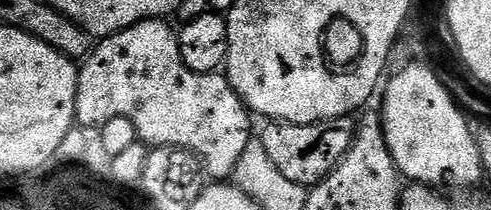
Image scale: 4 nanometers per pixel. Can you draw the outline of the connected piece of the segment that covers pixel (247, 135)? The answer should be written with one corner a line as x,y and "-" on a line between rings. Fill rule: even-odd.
152,19
142,21
128,29
122,29
119,33
114,33
111,37
104,37
92,48
91,53
82,64
79,65
79,82
77,83
77,107
75,108
76,122
85,129
102,129
105,123
109,123
109,119
129,119
129,123
133,123
135,128
135,136
140,142
148,147
173,147
174,149
190,149
192,153
196,153
203,163
203,167
208,178
214,179
216,182
223,183
228,179
234,178
235,168
237,167
237,159
241,159
241,155
245,151
245,147
253,139
251,133
252,114
249,112
243,100
237,95
237,91
233,91
233,87
226,79
222,72
217,73
194,73
189,67
185,67
185,63
181,59
181,47
179,46
178,32
167,26
168,22
163,19

